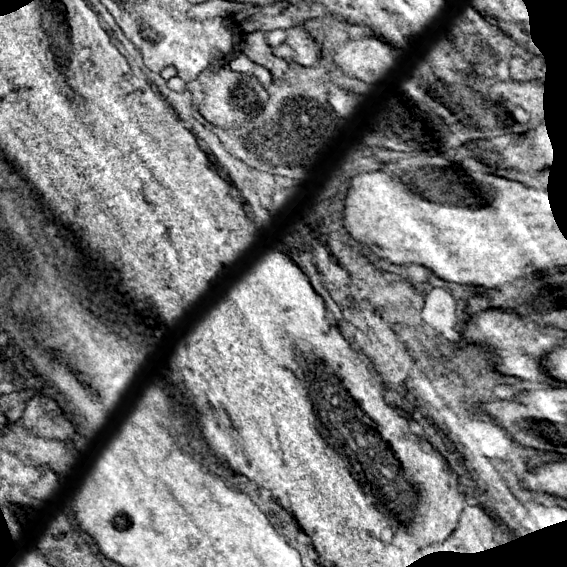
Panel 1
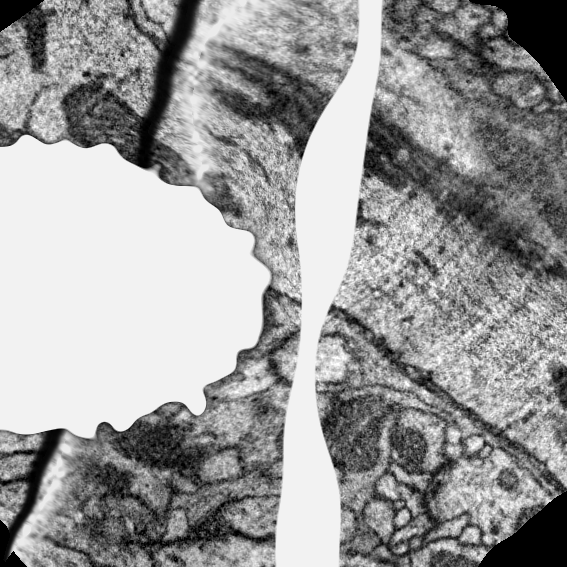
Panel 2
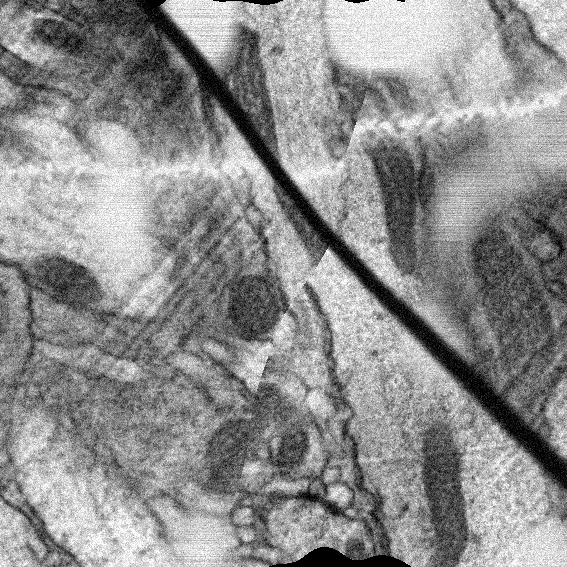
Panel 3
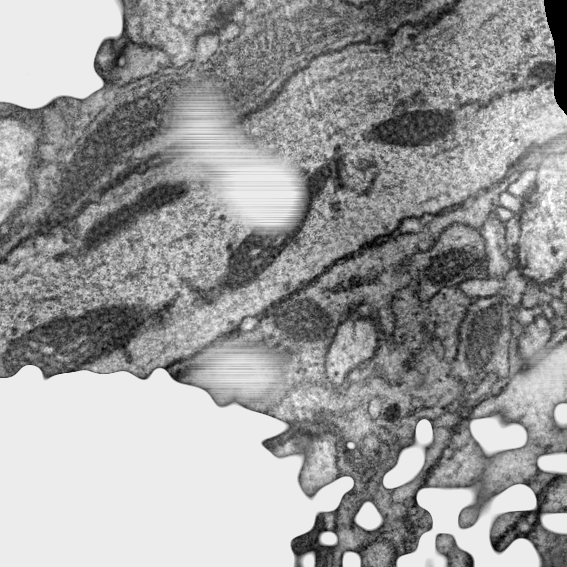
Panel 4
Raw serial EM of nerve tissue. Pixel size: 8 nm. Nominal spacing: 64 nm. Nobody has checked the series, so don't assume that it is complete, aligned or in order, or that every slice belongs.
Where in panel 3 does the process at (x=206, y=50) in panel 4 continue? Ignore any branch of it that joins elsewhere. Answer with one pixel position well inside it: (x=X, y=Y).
(x=546, y=244)

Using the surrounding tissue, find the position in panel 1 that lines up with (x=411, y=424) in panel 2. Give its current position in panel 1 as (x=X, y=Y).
(x=238, y=123)

